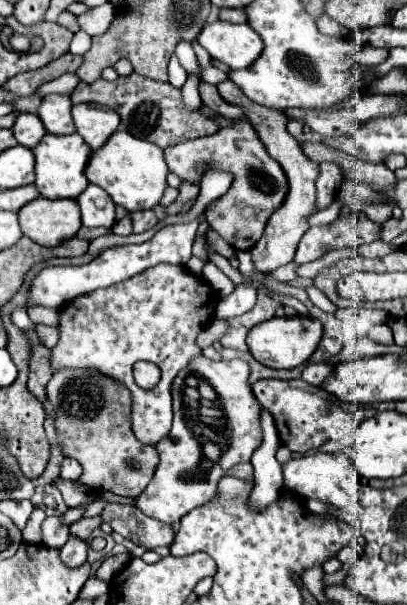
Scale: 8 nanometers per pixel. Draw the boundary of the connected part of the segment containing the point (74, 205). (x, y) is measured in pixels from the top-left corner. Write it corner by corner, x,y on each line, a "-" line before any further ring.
36,198
18,210
24,236
40,246
58,246
80,230
80,208
76,200

